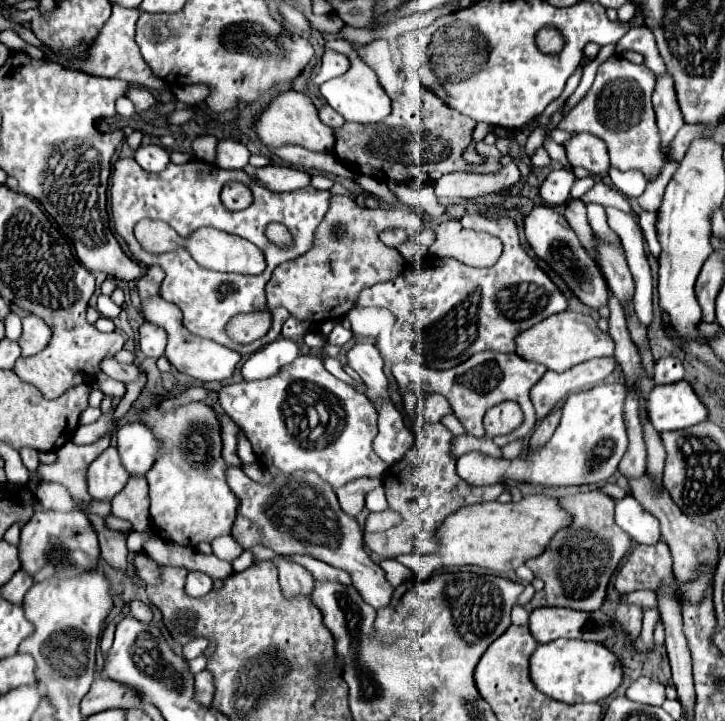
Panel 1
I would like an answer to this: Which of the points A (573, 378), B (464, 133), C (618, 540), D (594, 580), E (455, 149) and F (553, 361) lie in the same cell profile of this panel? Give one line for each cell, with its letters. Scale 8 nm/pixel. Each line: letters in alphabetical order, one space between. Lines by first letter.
A
B E
C D
F

